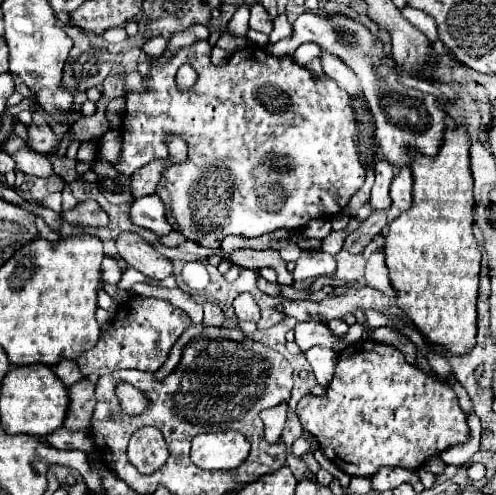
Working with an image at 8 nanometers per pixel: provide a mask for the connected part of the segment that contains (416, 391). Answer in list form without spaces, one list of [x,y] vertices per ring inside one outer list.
[[[359,340],[347,346],[339,354],[335,376],[327,386],[325,396],[303,396],[297,404],[297,416],[303,428],[317,438],[323,454],[349,476],[371,478],[385,466],[419,470],[429,458],[441,454],[449,446],[465,444],[471,438],[467,416],[459,408],[453,390],[447,384],[429,378],[419,368],[413,368],[405,360],[405,354],[395,346],[373,340]]]

